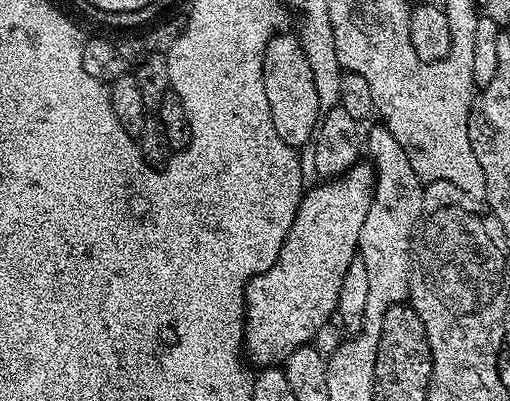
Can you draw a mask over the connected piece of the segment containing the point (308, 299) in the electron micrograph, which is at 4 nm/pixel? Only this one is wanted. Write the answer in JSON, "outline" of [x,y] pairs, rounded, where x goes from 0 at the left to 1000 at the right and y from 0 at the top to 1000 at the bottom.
{"outline":[[[702,401],[661,446],[624,454],[624,466],[608,464],[592,484],[578,551],[571,551],[571,571],[555,601],[555,621],[547,621],[539,661],[531,661],[531,671],[524,671],[514,686],[502,686],[480,716],[476,865],[486,903],[496,903],[498,918],[518,920],[557,908],[571,880],[578,880],[578,870],[612,858],[614,843],[635,820],[637,803],[659,788],[673,686],[688,651],[702,638],[706,584],[731,496],[735,416],[733,409],[716,404]]]}

